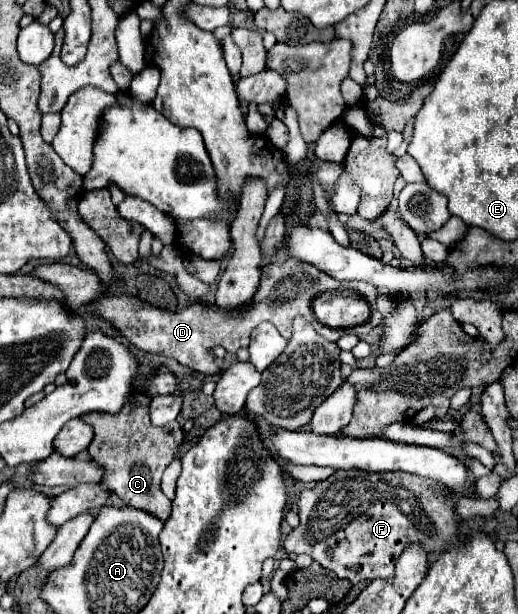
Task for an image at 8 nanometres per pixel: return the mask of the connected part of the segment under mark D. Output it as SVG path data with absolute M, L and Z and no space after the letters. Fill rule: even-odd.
M286 259L284 263L270 263L270 265L260 267L260 283L258 283L254 297L238 309L222 309L216 303L194 301L192 305L188 305L182 311L168 311L168 309L160 309L152 303L146 303L146 299L142 299L138 295L120 295L120 297L102 295L100 303L92 305L92 311L98 317L110 321L122 335L126 335L130 339L132 345L140 347L142 351L176 359L178 363L190 367L192 371L212 375L212 373L218 373L218 367L214 363L204 363L204 351L210 351L216 345L222 345L228 353L236 353L240 347L248 347L252 329L258 327L262 321L274 323L284 339L292 337L292 333L290 333L292 323L298 315L302 315L306 321L310 321L316 327L316 331L330 341L336 341L338 337L342 337L344 331L354 331L354 335L368 333L370 329L374 329L382 323L382 315L374 307L376 295L378 295L378 289L374 289L374 285L368 285L364 281L353 281L342 285L306 263L300 263L296 259ZM341 288L358 291L370 303L372 317L366 323L362 323L358 327L350 327L350 329L332 329L332 327L326 327L314 319L314 313L310 311L310 303L314 301L314 295L318 295L318 291L334 291L334 289Z

